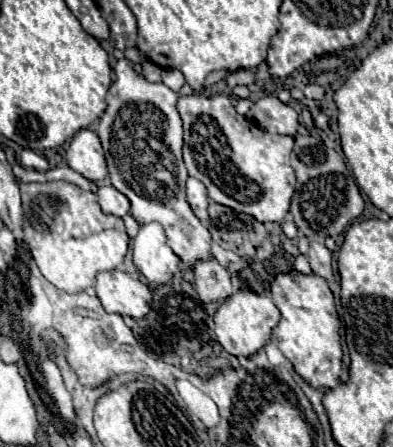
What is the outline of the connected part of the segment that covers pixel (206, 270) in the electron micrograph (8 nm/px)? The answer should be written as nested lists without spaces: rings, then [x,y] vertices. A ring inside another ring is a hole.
[[[199,259],[193,267],[195,275],[195,291],[199,293],[199,299],[203,303],[215,301],[221,303],[225,297],[235,293],[229,271],[215,259]]]

